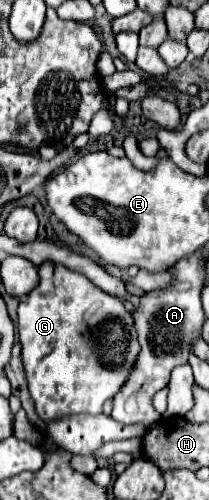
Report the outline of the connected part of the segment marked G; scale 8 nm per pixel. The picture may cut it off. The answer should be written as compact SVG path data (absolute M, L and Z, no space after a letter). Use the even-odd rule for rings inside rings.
M42 262L38 266L38 274L40 274L40 284L18 306L18 334L22 344L22 360L28 378L28 390L36 404L36 410L44 422L76 412L102 412L102 404L108 398L112 398L116 390L120 390L120 386L126 382L130 374L126 366L130 364L132 368L134 358L126 360L124 368L118 370L104 366L96 352L96 342L92 340L92 332L96 332L102 324L112 320L118 320L126 328L132 328L132 316L126 310L126 306L120 302L120 298L104 294L104 290L94 286L84 274L68 270L62 264Z

